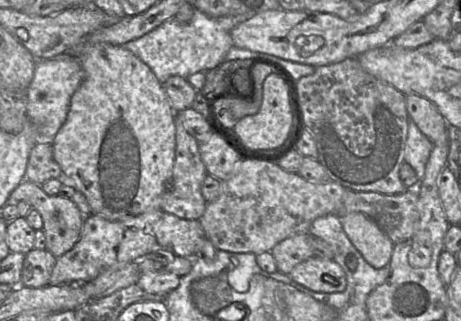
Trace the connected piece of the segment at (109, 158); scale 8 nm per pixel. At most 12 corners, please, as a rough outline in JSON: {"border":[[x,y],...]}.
{"border":[[121,45],[52,141],[63,182],[111,221],[160,210],[176,112]]}

